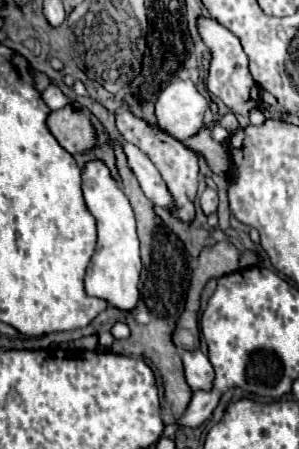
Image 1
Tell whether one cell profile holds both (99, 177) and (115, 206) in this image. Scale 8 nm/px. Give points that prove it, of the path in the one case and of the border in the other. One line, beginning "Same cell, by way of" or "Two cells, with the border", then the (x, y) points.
Same cell, by way of (113, 192)

